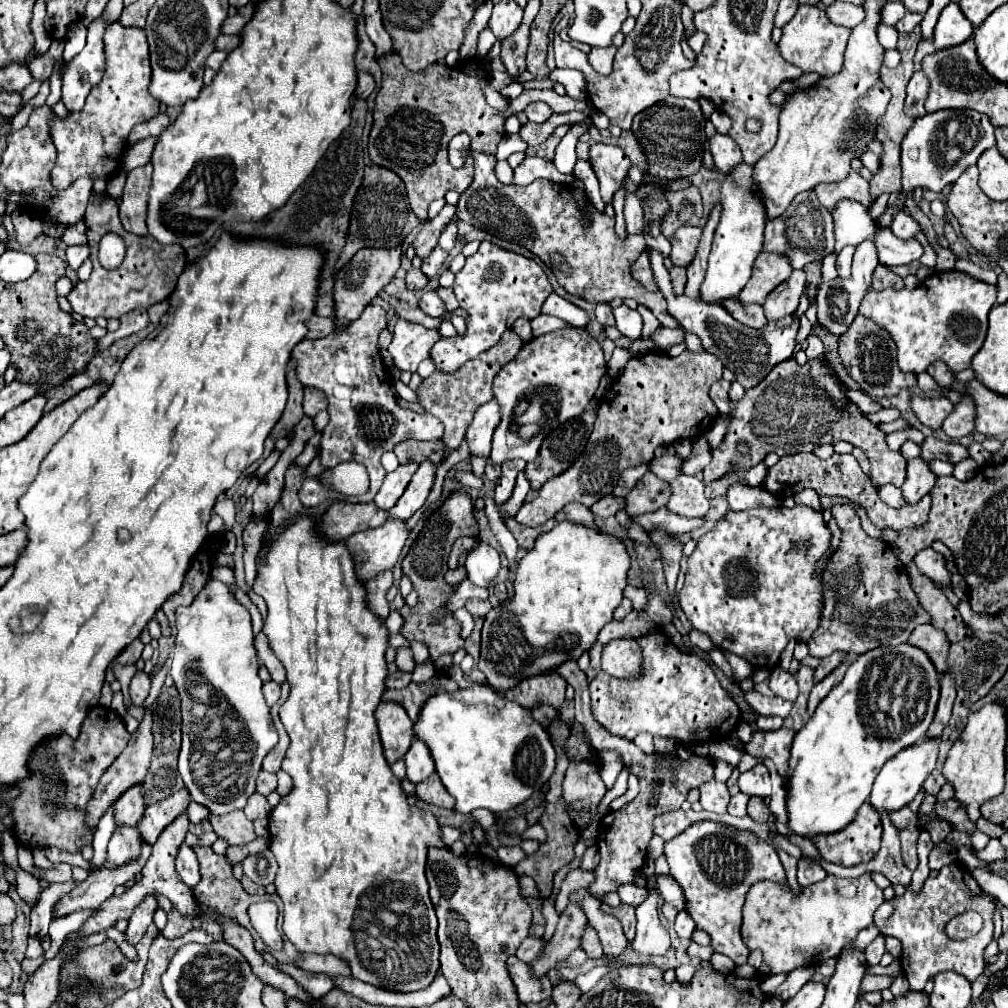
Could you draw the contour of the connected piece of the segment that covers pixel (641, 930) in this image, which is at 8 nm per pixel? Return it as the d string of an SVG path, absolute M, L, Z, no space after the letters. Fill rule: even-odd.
M649 886L649 894L643 904L637 906L637 936L633 948L641 954L665 954L669 948L669 934L659 922L659 892Z

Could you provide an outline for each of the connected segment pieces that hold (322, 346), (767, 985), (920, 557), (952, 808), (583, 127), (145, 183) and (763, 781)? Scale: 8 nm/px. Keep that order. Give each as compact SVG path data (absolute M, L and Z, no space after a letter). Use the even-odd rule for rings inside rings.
M369 304L363 314L347 326L341 326L333 334L319 340L305 338L293 348L293 358L297 360L297 376L303 386L323 390L329 398L327 410L331 420L323 428L321 464L325 468L333 468L339 462L355 460L367 468L367 474L371 478L369 490L361 496L343 496L339 492L339 496L347 502L369 502L375 498L385 478L385 470L381 466L383 452L393 450L395 444L407 438L435 440L443 434L443 426L435 416L421 416L413 410L403 410L397 404L391 372L383 366L377 348L379 334L385 328L387 312L381 306Z
M780 973L771 975L763 980L761 984L761 990L767 994L767 996L773 996L776 989L784 982L787 974Z
M925 548L925 550L921 550L917 556L915 556L915 564L917 564L917 568L925 574L925 576L929 576L933 582L937 582L937 584L941 584L941 586L945 586L945 588L953 588L953 584L951 584L951 572L947 570L947 566L945 566L945 558L939 554L939 552L935 552L933 548Z
M949 800L949 802L937 802L937 806L935 806L935 810L937 810L937 814L943 818L943 820L947 820L955 830L959 830L959 832L969 832L971 828L973 828L973 822L969 820L969 816L967 816L967 810L965 810L965 806L961 804L961 802L953 802L953 800Z
M575 122L575 124L571 124L569 132L561 138L561 142L555 150L555 158L553 158L553 164L561 174L571 174L573 172L575 162L577 162L575 146L577 146L579 138L585 132L589 132L589 128L591 128L591 122Z
M153 164L129 170L119 204L123 228L137 236L147 234L147 200L151 188L151 174L153 174Z
M757 764L755 768L743 772L739 776L739 788L743 794L749 796L771 796L771 780L769 780L769 770L763 764Z

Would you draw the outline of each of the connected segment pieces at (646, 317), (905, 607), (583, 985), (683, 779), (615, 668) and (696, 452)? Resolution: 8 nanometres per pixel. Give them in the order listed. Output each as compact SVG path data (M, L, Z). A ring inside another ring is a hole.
M637 306L637 312L643 316L643 332L641 332L641 340L649 340L651 338L651 334L661 326L659 324L659 320L653 316L653 312L647 308L647 306Z
M833 506L831 512L843 528L843 538L823 578L825 610L817 634L813 634L813 640L807 644L809 654L825 658L841 650L849 656L859 656L879 646L899 646L907 642L915 626L927 624L931 618L911 588L905 564L891 552L887 542L865 534L851 506Z
M599 966L599 968L593 968L591 972L587 972L587 974L581 974L581 976L577 976L575 978L575 982L577 982L577 986L581 988L581 990L585 990L585 992L589 992L599 980L601 980L601 976L605 976L609 972L609 968L605 968L605 966Z
M569 660L569 662L563 662L563 666L557 666L557 672L567 680L567 684L571 684L575 688L575 698L573 698L573 704L575 704L575 718L579 722L583 722L585 726L585 732L589 734L589 738L593 740L593 748L597 748L597 752L601 750L613 750L621 760L623 760L623 768L627 772L633 772L633 774L639 774L641 776L641 792L639 796L629 802L625 808L621 810L615 810L615 812L607 812L599 824L599 854L601 854L601 862L599 866L595 868L595 882L591 884L591 890L593 894L605 894L605 892L611 892L611 890L617 890L617 886L625 884L625 882L633 882L633 876L635 872L643 866L645 858L647 858L647 844L653 836L653 820L661 814L665 814L667 810L679 810L681 802L687 798L687 792L695 786L701 786L703 782L711 780L713 778L713 762L707 760L707 758L697 758L697 756L691 756L683 768L679 770L663 770L655 764L655 754L645 754L641 752L633 742L629 740L623 740L623 738L617 738L609 732L605 732L605 728L601 724L597 724L597 720L593 718L593 712L591 712L591 698L589 698L589 690L587 690L587 676L585 672L577 666L577 660Z
M619 638L611 640L603 648L603 658L601 658L601 670L621 678L621 676L635 676L639 674L641 668L641 648L637 646L635 640L631 638Z
M701 436L697 440L693 440L693 454L685 460L683 464L683 472L686 475L697 474L703 472L703 468L711 462L711 454L709 454L709 446L707 446L707 438Z

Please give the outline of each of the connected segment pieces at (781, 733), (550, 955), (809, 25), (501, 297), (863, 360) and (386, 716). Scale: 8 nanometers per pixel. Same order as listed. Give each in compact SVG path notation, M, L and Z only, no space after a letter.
M779 728L775 732L755 732L751 742L745 746L745 750L751 756L767 756L775 762L777 772L781 778L787 776L789 770L789 756L791 756L791 742L795 738L795 730Z
M569 902L567 908L559 914L557 930L555 930L553 938L549 940L545 954L537 962L531 962L531 970L535 974L543 974L543 972L555 968L557 962L565 960L579 946L585 924L587 924L585 910L579 904Z
M801 4L797 14L781 30L783 30L783 36L779 42L779 50L783 58L795 64L797 68L801 68L803 72L817 72L819 76L829 76L841 70L849 28L833 26L833 22L825 18L825 12L821 8L811 4Z
M481 242L477 254L467 258L465 266L455 274L453 290L459 306L467 312L467 332L457 338L439 340L433 346L431 358L435 360L437 368L445 372L453 372L455 368L463 366L463 362L477 358L481 352L495 346L501 340L503 332L511 328L517 318L527 316L533 320L539 316L543 302L553 292L545 272L537 262L503 250L491 242Z
M855 318L849 330L839 338L839 356L843 358L849 374L873 396L895 396L901 390L913 390L917 386L915 374L905 374L899 370L897 348L893 346L889 334L867 318Z
M381 702L375 712L375 718L377 718L385 758L389 764L395 764L411 748L411 742L415 738L413 722L405 714L405 708L393 702Z

